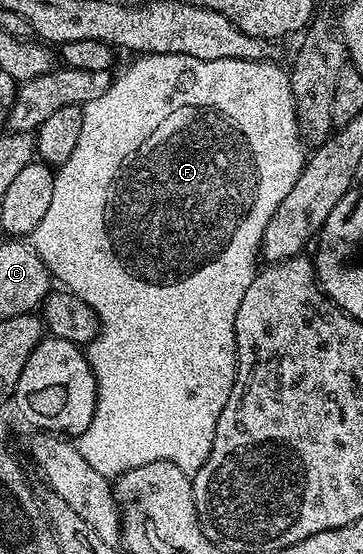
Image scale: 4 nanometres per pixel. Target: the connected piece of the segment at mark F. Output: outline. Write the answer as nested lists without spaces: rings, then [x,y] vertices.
[[[147,53],[133,60],[137,61],[131,62],[118,77],[116,74],[110,80],[109,90],[103,95],[99,95],[99,99],[90,101],[88,105],[84,106],[83,131],[79,131],[79,143],[75,143],[75,151],[71,151],[71,159],[67,159],[67,163],[61,165],[56,170],[55,192],[51,194],[51,207],[47,207],[47,212],[43,215],[39,227],[35,227],[35,231],[31,234],[33,250],[37,252],[39,259],[43,259],[43,263],[48,267],[50,274],[56,280],[58,277],[65,284],[62,286],[68,292],[79,295],[79,299],[83,299],[83,303],[91,306],[97,312],[97,318],[101,320],[100,333],[98,333],[94,341],[89,342],[87,348],[84,350],[85,358],[89,361],[89,366],[95,375],[95,383],[97,384],[95,415],[87,427],[87,431],[83,431],[76,438],[75,444],[79,455],[83,455],[83,459],[87,459],[87,463],[91,463],[91,467],[95,467],[95,471],[99,471],[99,475],[110,479],[120,477],[128,469],[143,467],[143,463],[155,463],[156,461],[170,461],[171,463],[175,463],[175,467],[179,467],[184,473],[192,475],[199,471],[199,467],[203,467],[207,455],[211,455],[211,443],[215,435],[215,423],[219,423],[219,415],[231,395],[233,384],[237,378],[235,315],[239,311],[239,303],[243,303],[243,291],[247,291],[247,287],[251,287],[251,283],[259,272],[257,261],[259,262],[263,231],[267,231],[267,225],[271,223],[271,217],[275,215],[275,209],[279,207],[279,203],[283,203],[283,199],[287,199],[287,191],[291,191],[291,187],[295,187],[295,179],[299,179],[301,168],[304,167],[307,160],[307,149],[301,140],[301,132],[297,126],[297,104],[291,91],[289,74],[284,68],[281,70],[279,66],[271,65],[273,63],[267,59],[263,61],[244,61],[243,59],[204,61],[203,59],[193,59],[191,55],[183,55],[182,53],[163,53],[160,54],[160,57],[155,53]]]

